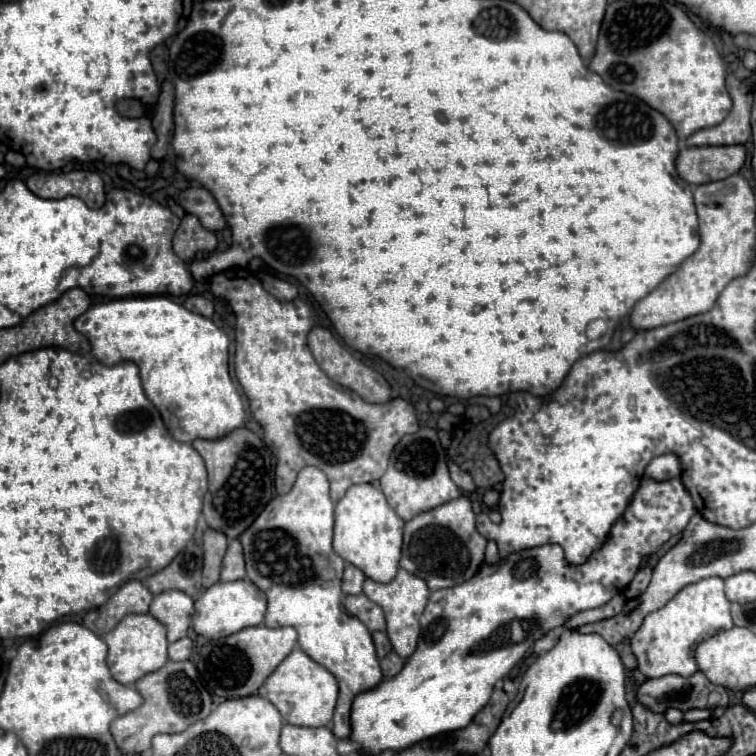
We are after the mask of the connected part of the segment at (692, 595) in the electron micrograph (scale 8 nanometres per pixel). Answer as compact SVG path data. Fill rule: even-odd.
M721 577L701 579L689 587L683 587L665 607L649 613L631 637L631 651L637 659L637 669L645 677L663 677L669 673L681 677L693 675L697 671L695 657L691 655L693 647L705 637L733 627L729 607L731 603L725 597Z

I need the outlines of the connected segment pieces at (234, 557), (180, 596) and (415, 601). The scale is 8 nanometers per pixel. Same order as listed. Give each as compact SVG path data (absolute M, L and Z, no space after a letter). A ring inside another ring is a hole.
M237 539L229 543L229 549L223 559L221 567L221 581L233 581L233 579L245 579L245 561L243 561L243 549Z
M165 591L153 597L149 613L167 627L167 641L173 643L187 635L195 609L193 599L183 591Z
M399 569L397 577L391 583L377 583L373 579L365 579L363 593L385 611L389 641L391 641L395 653L401 655L403 659L407 659L415 651L415 647L417 647L419 615L421 615L421 611L423 611L423 607L427 605L427 599L429 599L427 583L423 579L407 573L405 569Z

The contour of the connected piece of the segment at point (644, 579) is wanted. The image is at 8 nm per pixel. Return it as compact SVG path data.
M642 567L635 575L632 582L625 590L627 600L634 599L631 596L638 596L648 587L652 577L652 569L650 567Z

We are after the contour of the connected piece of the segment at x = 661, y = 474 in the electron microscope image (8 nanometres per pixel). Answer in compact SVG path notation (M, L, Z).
M671 453L655 457L645 469L645 477L653 479L653 481L665 481L665 479L673 479L679 475L681 475L679 459L677 459L677 455L671 455Z

